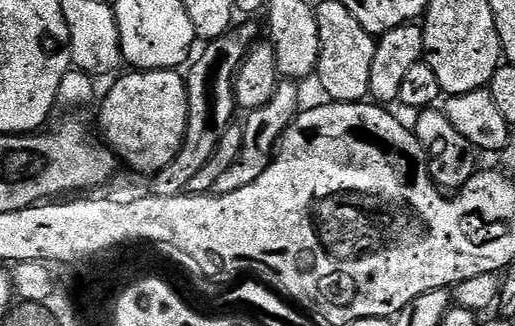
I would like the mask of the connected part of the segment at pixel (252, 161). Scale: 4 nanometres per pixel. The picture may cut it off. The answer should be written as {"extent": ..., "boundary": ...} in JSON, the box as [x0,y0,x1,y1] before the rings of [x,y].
{"extent":[213,81,300,196],"boundary":[[[281,81],[269,102],[260,108],[253,109],[247,115],[249,118],[246,126],[242,128],[242,152],[237,161],[224,172],[222,177],[219,177],[213,186],[213,195],[223,196],[226,193],[234,192],[236,189],[243,189],[244,186],[251,185],[256,178],[260,178],[264,170],[268,168],[283,133],[286,132],[300,110],[300,92],[298,88],[299,85],[295,81]]]}

